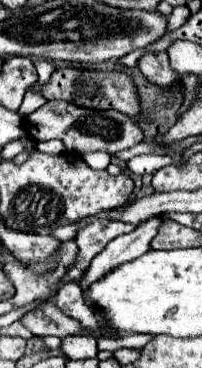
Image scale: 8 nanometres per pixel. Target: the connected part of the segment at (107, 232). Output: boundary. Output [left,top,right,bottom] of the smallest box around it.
[63,219,135,281]

